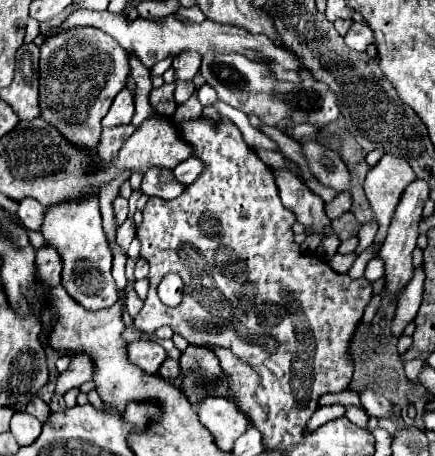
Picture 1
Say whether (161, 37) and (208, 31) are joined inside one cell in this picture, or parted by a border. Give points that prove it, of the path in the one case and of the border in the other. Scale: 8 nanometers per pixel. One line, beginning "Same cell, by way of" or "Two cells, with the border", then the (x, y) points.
Same cell, by way of (177, 39)

